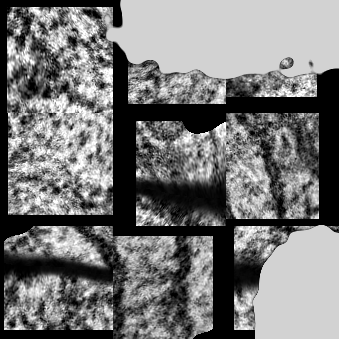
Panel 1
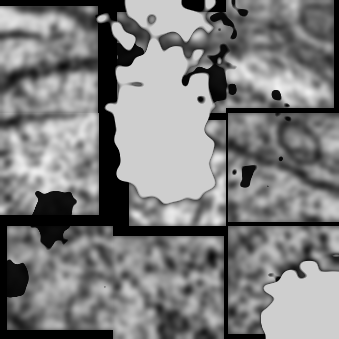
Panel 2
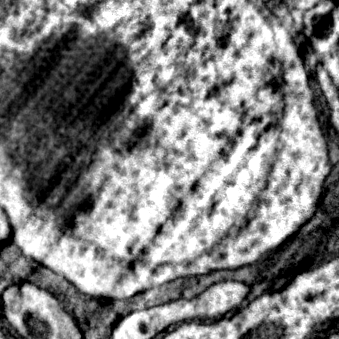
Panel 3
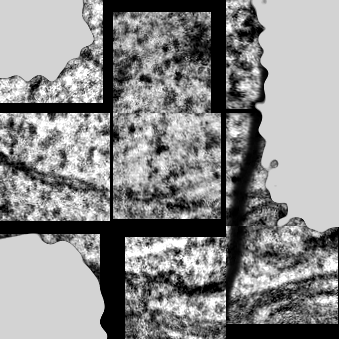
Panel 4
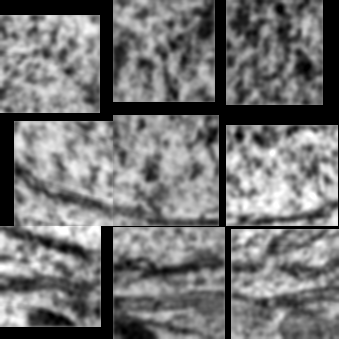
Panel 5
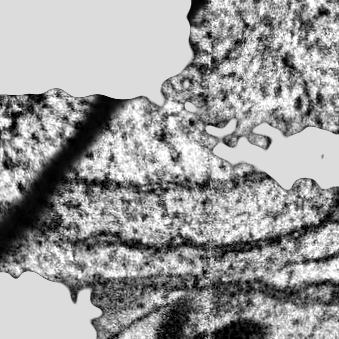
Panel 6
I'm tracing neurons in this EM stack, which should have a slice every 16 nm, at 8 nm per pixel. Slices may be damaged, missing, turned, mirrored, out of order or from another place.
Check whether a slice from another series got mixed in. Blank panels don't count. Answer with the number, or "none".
3

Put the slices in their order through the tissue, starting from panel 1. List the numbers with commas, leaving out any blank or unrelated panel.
1, 2, 6, 4, 5

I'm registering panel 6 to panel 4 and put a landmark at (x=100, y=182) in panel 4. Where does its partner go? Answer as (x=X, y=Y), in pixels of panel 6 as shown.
(x=236, y=172)

